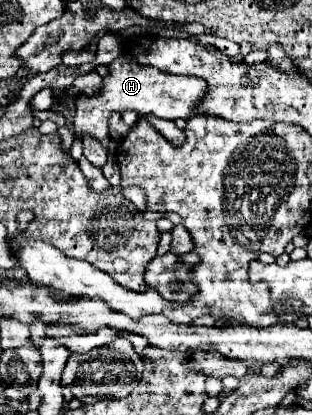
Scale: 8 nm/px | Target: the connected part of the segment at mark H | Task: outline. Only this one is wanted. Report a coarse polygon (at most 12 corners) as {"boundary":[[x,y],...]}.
{"boundary":[[129,55],[109,65],[101,93],[77,95],[75,139],[108,157],[113,111],[189,119],[209,85],[161,73]]}

